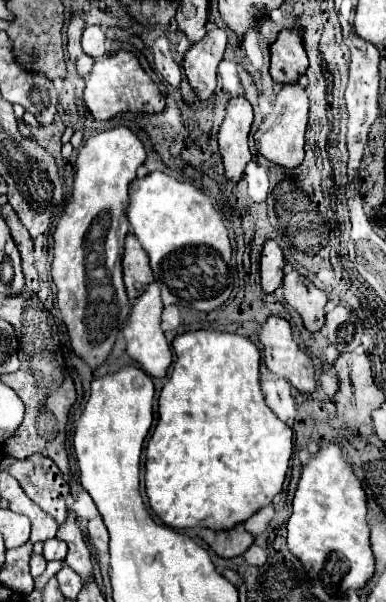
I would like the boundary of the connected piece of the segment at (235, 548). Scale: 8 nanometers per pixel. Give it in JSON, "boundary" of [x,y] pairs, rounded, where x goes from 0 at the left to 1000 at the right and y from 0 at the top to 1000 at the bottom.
{"boundary":[[[617,870],[601,880],[585,884],[554,884],[539,877],[518,877],[513,890],[570,924],[570,927],[606,927],[642,914],[642,907],[658,900],[658,894],[632,880],[627,870]]]}

